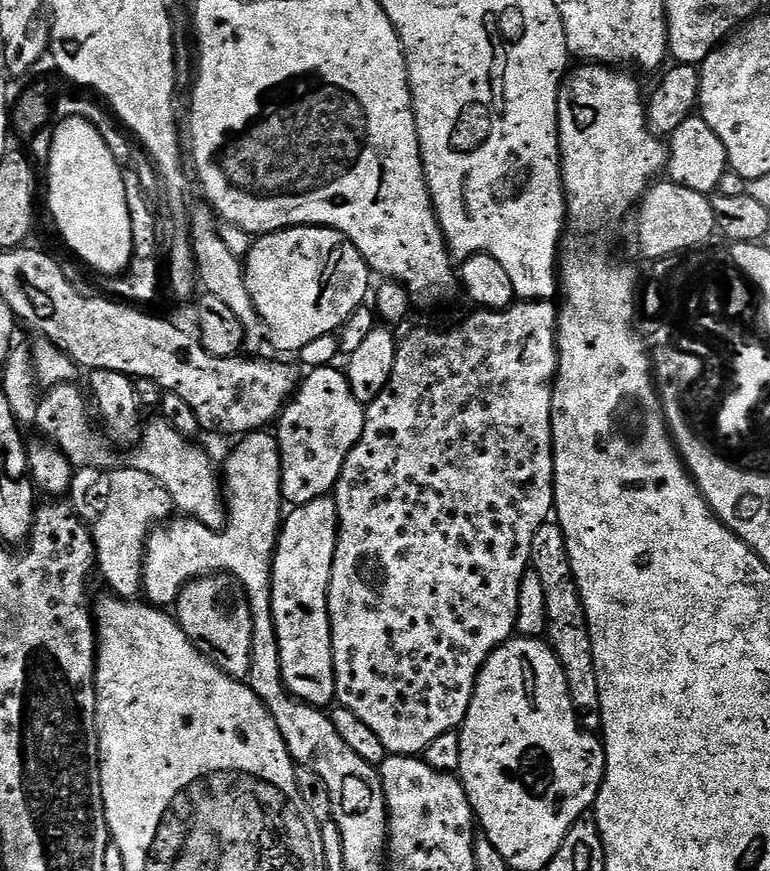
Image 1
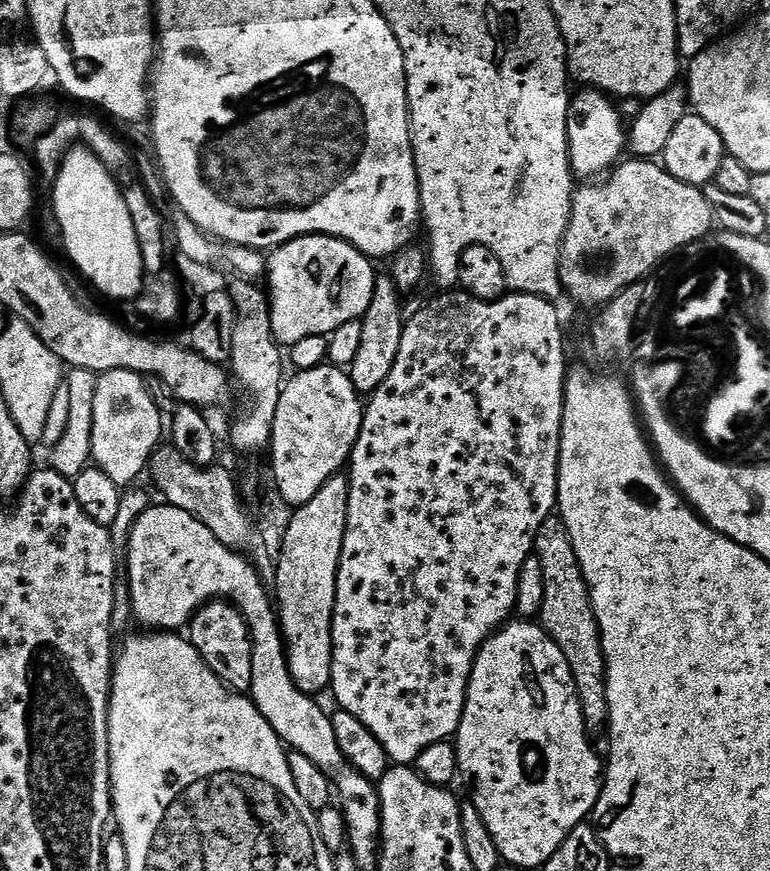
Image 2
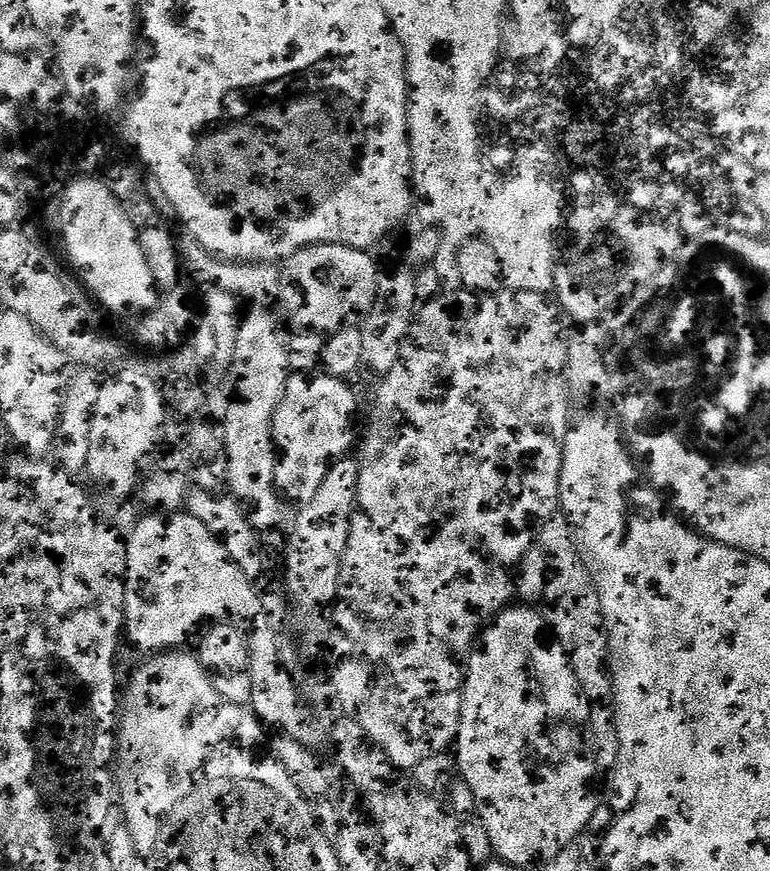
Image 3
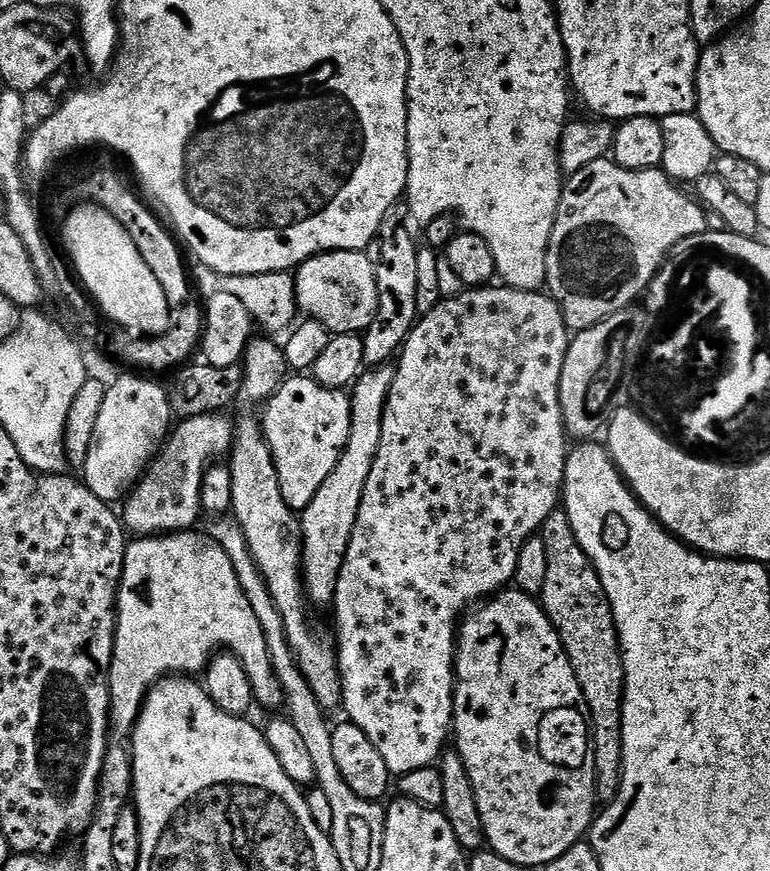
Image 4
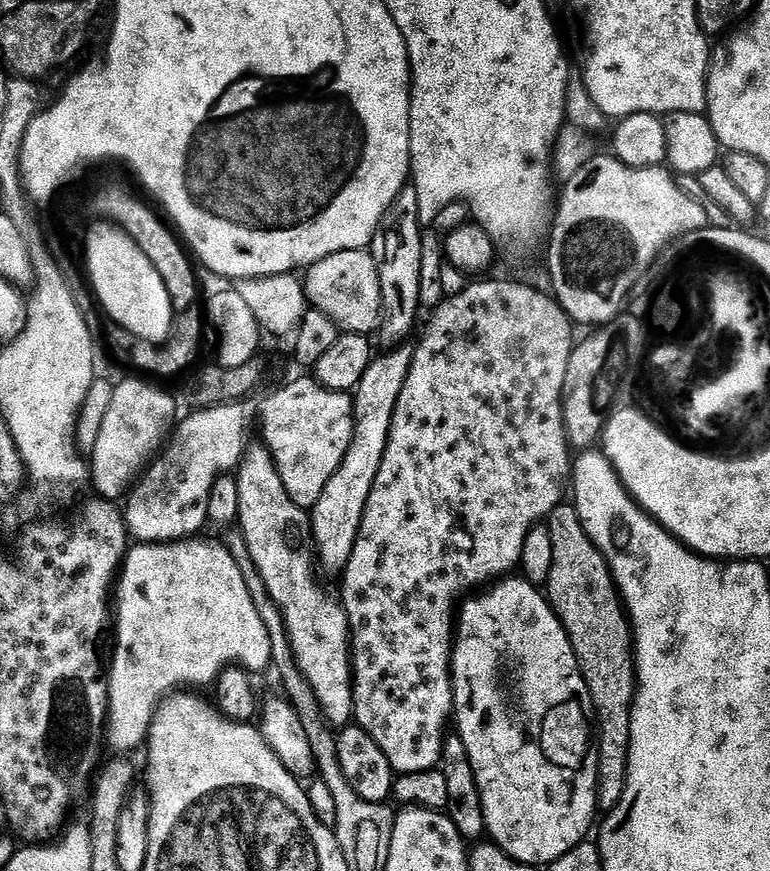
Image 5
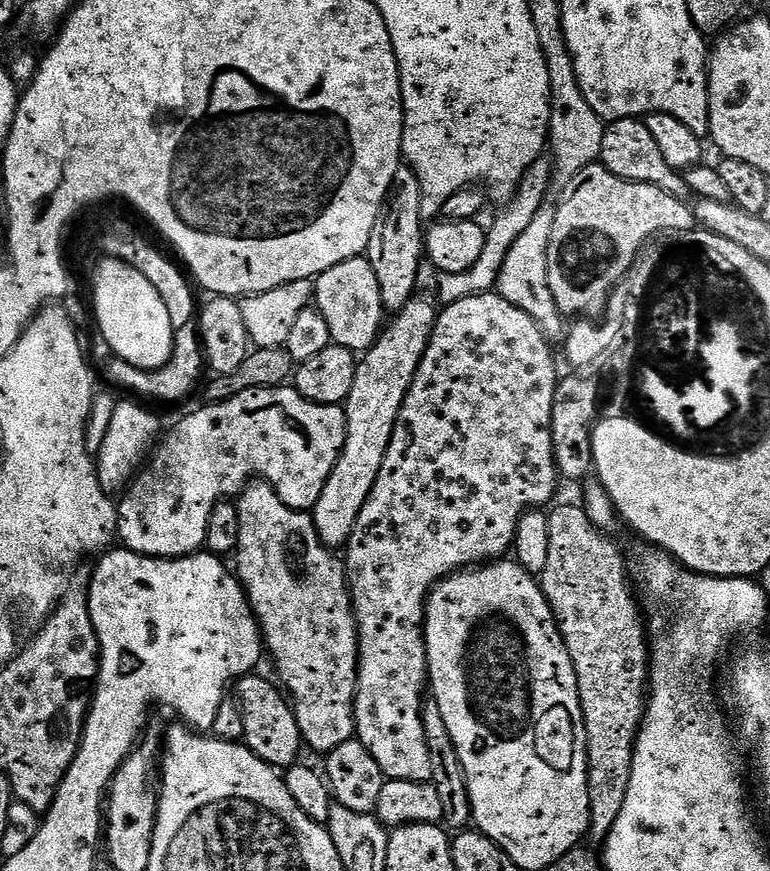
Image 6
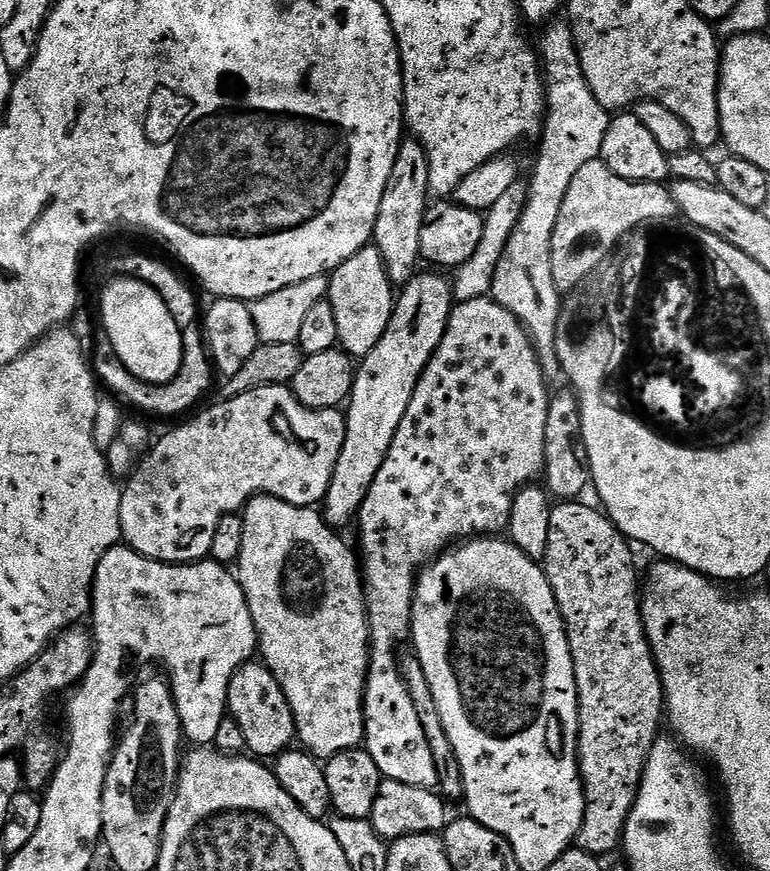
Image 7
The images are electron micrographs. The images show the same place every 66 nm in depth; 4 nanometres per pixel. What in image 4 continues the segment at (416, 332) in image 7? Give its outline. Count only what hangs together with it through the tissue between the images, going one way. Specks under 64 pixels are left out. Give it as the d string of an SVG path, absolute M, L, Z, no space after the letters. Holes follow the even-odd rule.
M372 366L356 381L350 392L352 425L344 453L338 458L338 466L330 470L330 478L326 478L326 482L322 482L318 489L318 494L314 494L314 502L310 502L308 509L302 513L304 529L302 579L304 591L313 605L331 605L336 599L336 583L340 577L342 562L346 558L352 527L358 518L358 506L362 506L366 478L370 478L370 470L380 449L382 420L395 378L395 367Z

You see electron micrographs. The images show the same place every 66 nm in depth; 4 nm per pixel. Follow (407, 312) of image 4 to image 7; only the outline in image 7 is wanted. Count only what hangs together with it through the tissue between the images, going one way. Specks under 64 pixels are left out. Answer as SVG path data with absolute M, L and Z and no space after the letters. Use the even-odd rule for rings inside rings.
M408 138L401 143L392 177L382 194L382 206L378 206L374 246L382 254L388 281L393 286L403 286L417 275L416 263L421 263L420 239L424 225L424 213L430 207L430 166L426 150L420 141Z

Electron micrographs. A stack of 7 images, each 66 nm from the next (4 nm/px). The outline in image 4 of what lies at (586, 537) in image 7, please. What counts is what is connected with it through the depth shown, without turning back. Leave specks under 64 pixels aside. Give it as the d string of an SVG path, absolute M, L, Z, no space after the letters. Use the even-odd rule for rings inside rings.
M557 510L546 518L542 529L546 542L546 586L539 594L539 601L550 622L556 627L566 654L574 666L574 674L584 691L588 715L594 725L594 770L596 771L596 799L607 806L618 794L622 778L622 706L624 705L624 653L620 650L620 634L603 582L596 572L592 559L584 552L572 526L568 513Z

